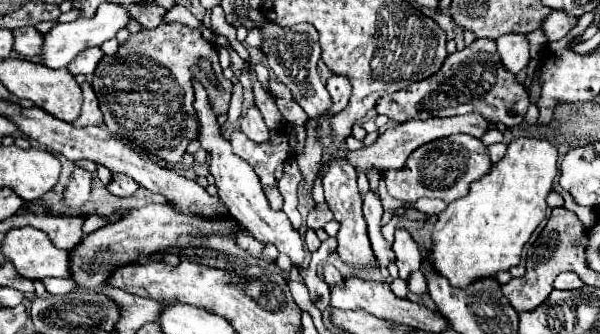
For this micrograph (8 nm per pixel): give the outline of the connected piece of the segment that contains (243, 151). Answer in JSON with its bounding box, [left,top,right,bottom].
[230,129,290,209]

